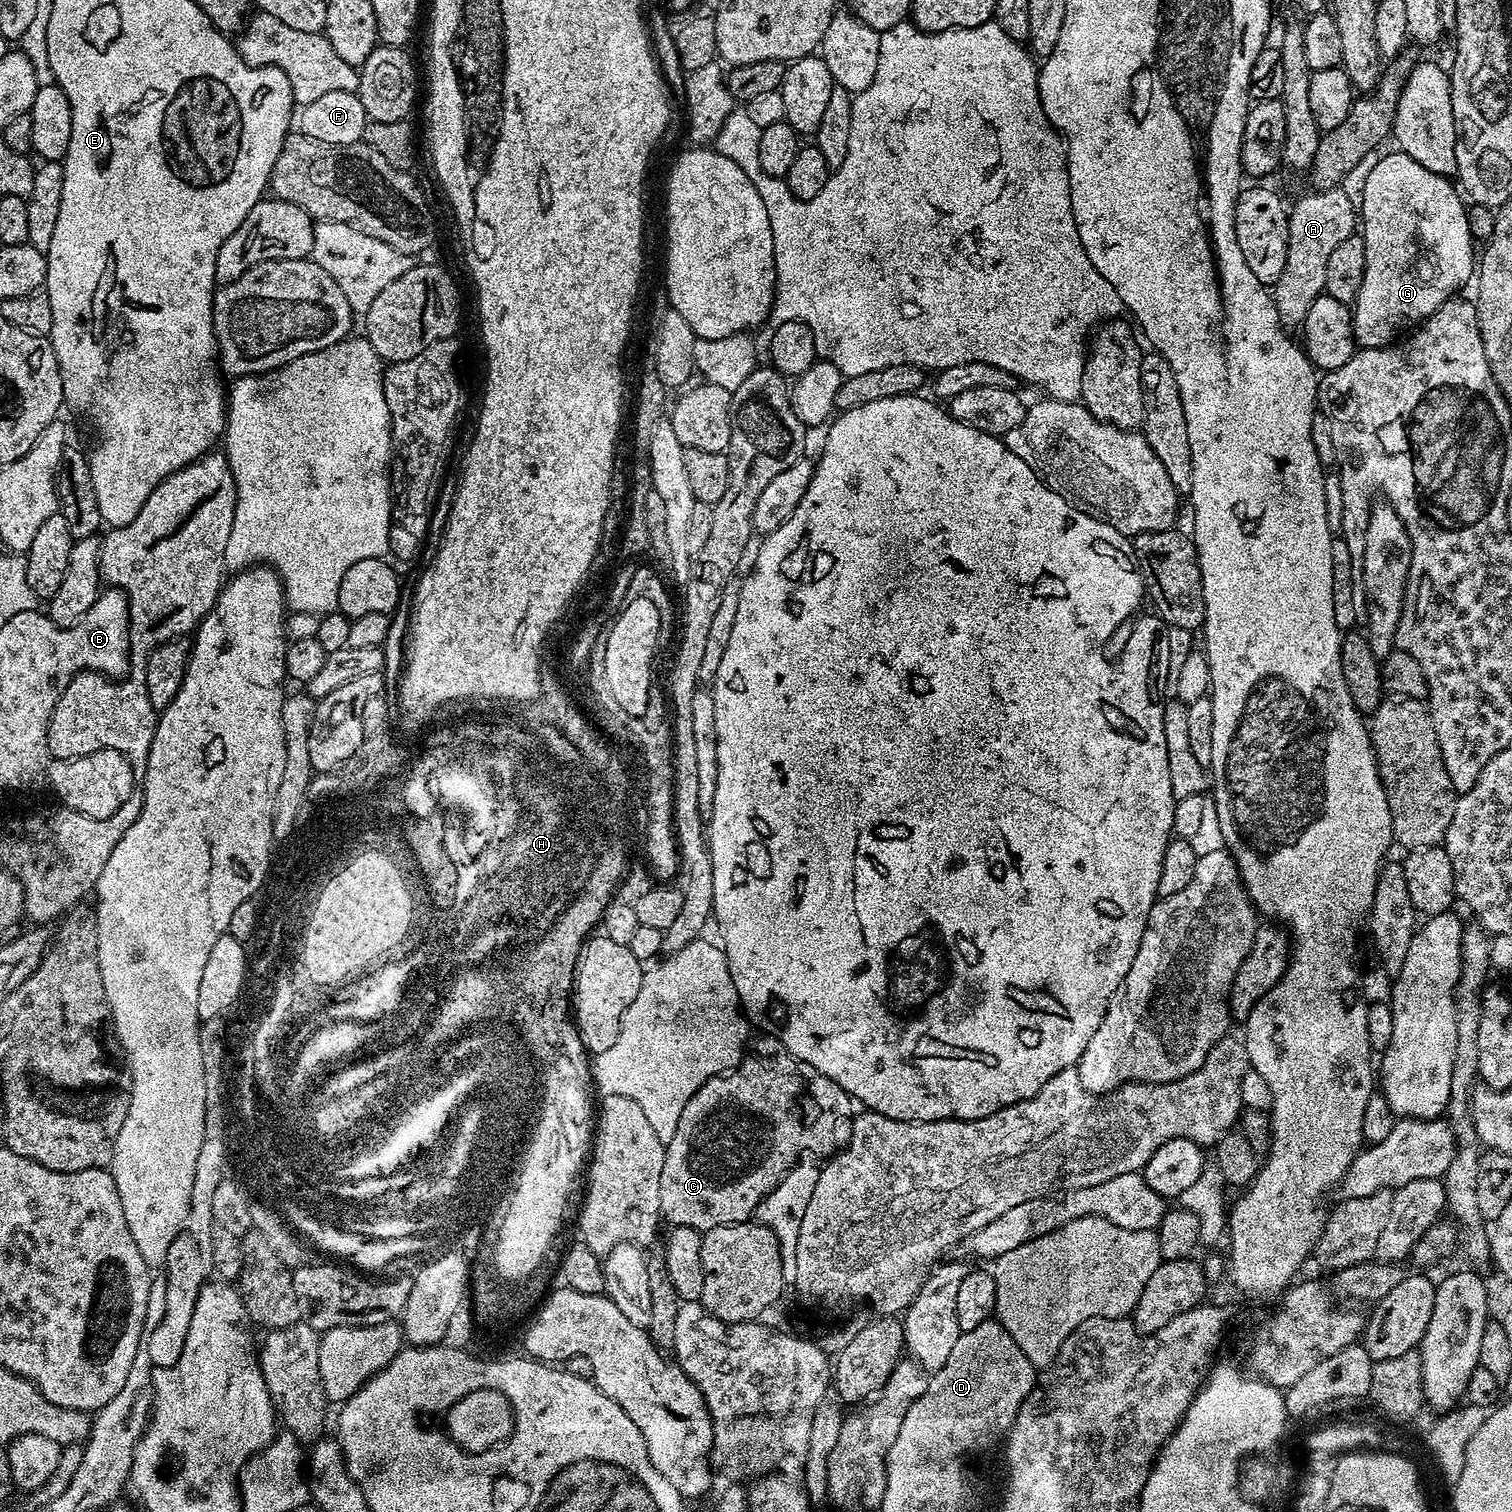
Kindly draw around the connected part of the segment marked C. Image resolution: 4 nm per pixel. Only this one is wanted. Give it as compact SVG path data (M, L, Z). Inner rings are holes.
M779 1044L769 1045L772 1056L741 1060L732 1071L706 1081L686 1102L662 1162L660 1210L669 1225L690 1226L703 1234L714 1230L714 1226L743 1224L797 1162L807 1156L835 1157L850 1142L854 1101L848 1092L826 1074L818 1074L814 1066L790 1056Z

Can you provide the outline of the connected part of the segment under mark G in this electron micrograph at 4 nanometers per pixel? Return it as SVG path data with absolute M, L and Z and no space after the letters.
M1392 150L1389 156L1382 157L1365 174L1364 189L1360 192L1360 200L1358 196L1358 216L1362 221L1362 235L1364 237L1364 249L1366 250L1366 270L1364 271L1364 281L1358 290L1354 307L1352 308L1352 329L1354 330L1354 338L1360 348L1387 348L1401 334L1415 329L1417 325L1427 320L1430 314L1437 312L1447 300L1453 299L1459 293L1456 291L1467 280L1469 283L1473 279L1474 252L1472 256L1472 247L1474 247L1474 241L1470 232L1468 209L1465 201L1462 199L1461 193L1458 191L1457 185L1449 177L1442 174L1434 174L1434 170L1426 170L1426 166L1418 166L1418 162L1414 162L1414 158L1410 158L1404 152Z

